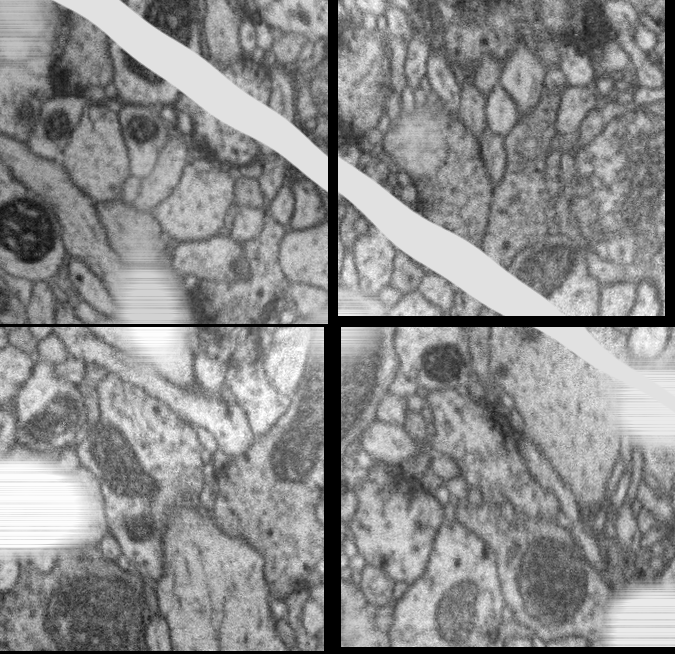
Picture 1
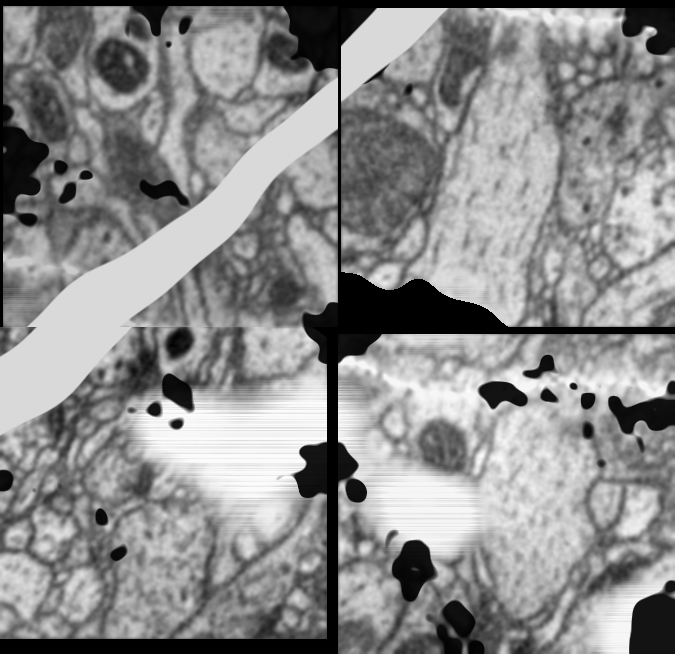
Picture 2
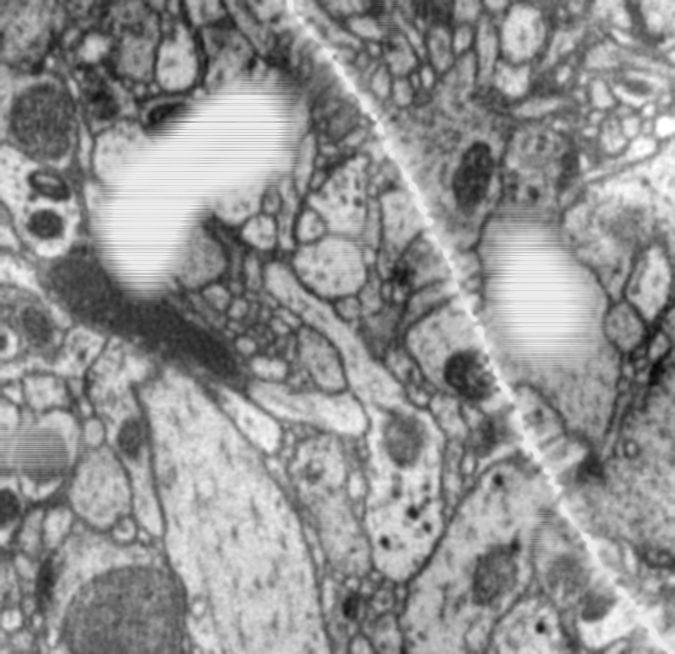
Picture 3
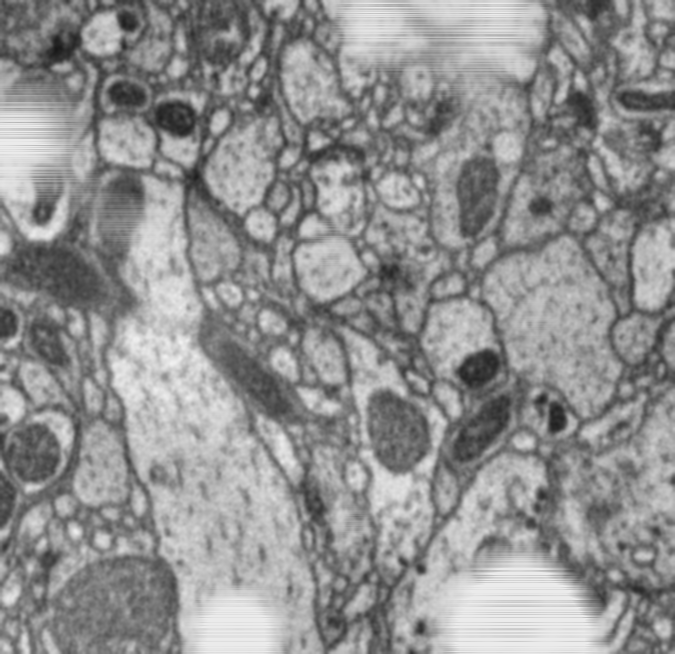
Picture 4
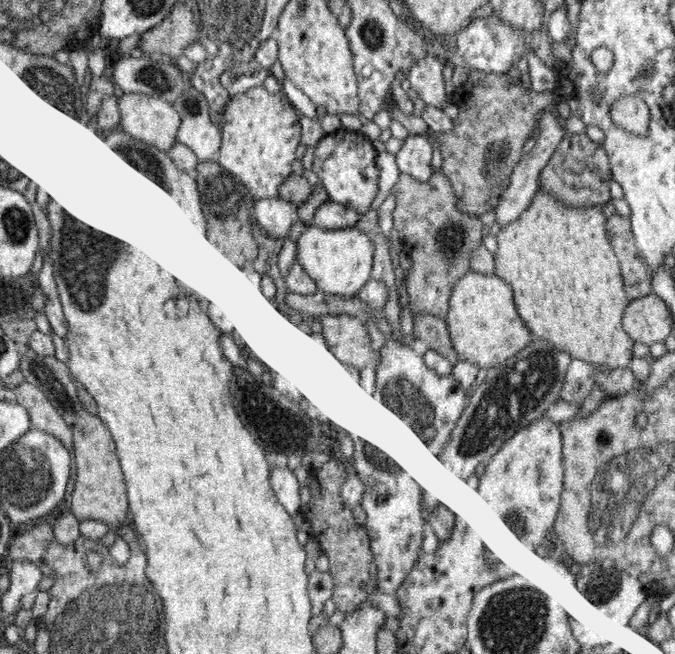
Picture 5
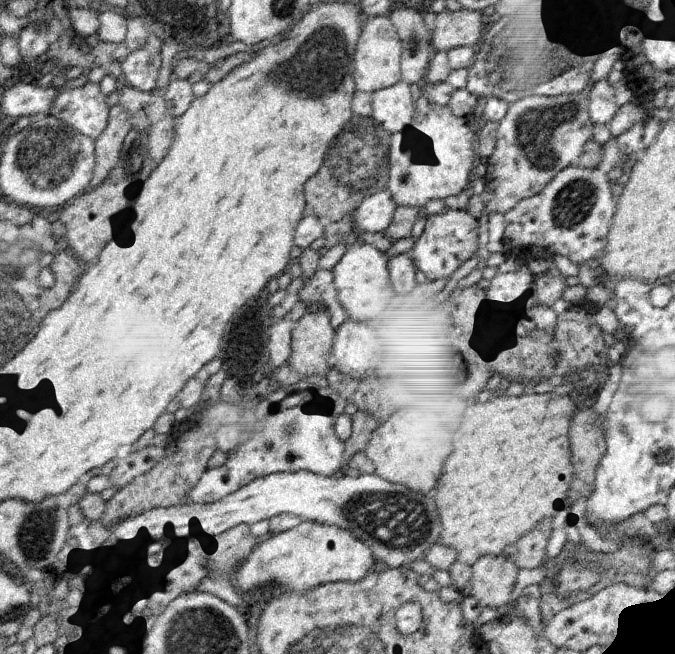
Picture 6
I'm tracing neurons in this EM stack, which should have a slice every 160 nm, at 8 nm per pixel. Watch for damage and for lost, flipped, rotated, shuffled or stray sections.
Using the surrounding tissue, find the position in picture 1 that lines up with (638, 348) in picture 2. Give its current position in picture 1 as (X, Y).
(603, 145)

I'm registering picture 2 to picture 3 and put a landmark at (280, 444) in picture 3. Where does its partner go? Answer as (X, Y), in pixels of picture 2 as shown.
(592, 90)

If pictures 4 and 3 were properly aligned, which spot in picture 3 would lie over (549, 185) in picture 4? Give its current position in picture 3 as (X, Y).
(542, 175)

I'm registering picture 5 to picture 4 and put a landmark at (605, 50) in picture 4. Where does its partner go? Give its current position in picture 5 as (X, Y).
(615, 26)

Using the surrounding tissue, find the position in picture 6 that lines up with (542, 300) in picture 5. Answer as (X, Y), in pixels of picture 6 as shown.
(454, 479)

